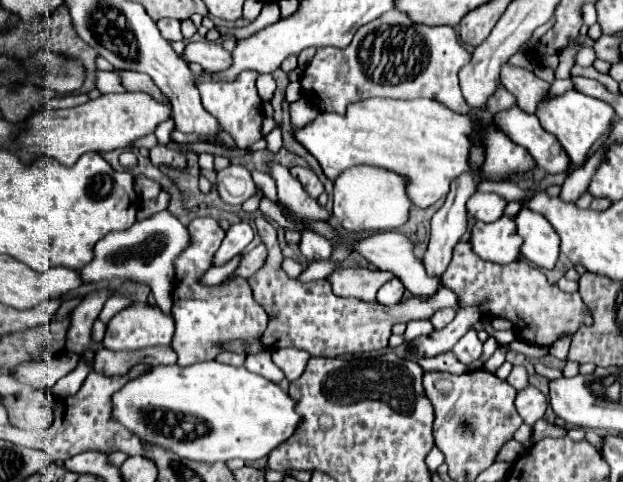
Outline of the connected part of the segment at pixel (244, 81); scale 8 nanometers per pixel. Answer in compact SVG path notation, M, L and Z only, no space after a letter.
M248 70L248 74L240 74L236 82L200 82L200 94L204 108L220 122L220 126L236 140L238 148L248 148L256 140L260 140L260 126L264 120L262 100L256 90L256 74Z

